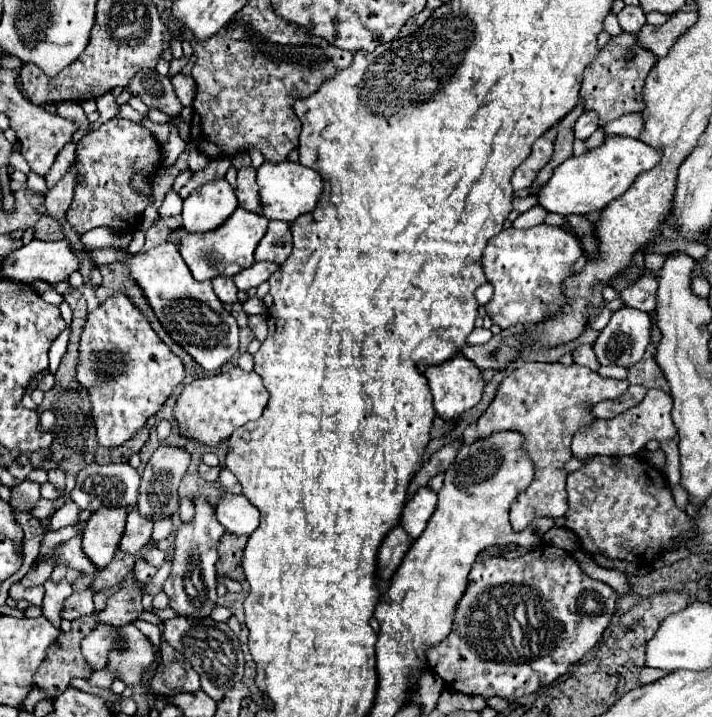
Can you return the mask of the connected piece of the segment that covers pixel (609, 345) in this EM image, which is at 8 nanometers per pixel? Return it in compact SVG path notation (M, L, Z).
M620 308L612 314L608 326L594 342L594 354L602 366L632 366L642 356L650 342L648 314L632 308Z

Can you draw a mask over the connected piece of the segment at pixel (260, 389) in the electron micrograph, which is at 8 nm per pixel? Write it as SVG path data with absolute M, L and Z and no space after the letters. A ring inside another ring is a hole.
M234 366L216 376L192 380L190 384L186 384L176 400L172 414L182 436L212 448L230 438L236 428L244 426L250 420L258 420L266 404L268 390L264 388L260 376L256 372L244 372L242 368Z

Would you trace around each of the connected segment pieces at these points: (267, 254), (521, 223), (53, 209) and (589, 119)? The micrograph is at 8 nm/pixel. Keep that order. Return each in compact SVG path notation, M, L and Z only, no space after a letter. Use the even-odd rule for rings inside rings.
M270 222L264 238L258 242L254 252L256 262L276 262L284 264L292 252L292 234L288 222Z
M534 206L534 208L530 208L528 212L520 214L520 216L518 216L518 218L512 222L512 226L516 226L516 228L530 228L530 226L536 226L536 224L544 222L546 214L548 214L548 212L546 212L544 208Z
M70 166L68 172L60 178L60 182L46 192L44 206L46 206L48 214L52 218L56 218L60 224L66 224L66 210L70 208L70 202L72 202L72 192L74 192L74 186L76 186L76 178L78 178L76 166Z
M582 112L574 122L574 138L586 140L592 132L598 130L598 116L596 112Z

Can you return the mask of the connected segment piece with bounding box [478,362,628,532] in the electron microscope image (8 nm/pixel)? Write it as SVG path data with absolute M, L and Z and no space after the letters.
M526 362L522 368L504 378L496 398L478 420L478 438L488 438L494 432L502 430L520 432L524 436L522 450L534 464L534 480L512 502L510 524L516 532L524 530L536 518L560 518L566 514L568 502L564 484L568 474L564 472L564 464L572 458L572 436L582 426L594 422L594 416L590 414L594 404L598 404L600 400L618 398L626 392L626 388L626 380L600 378L596 372L590 372L580 364L562 366L558 362Z

